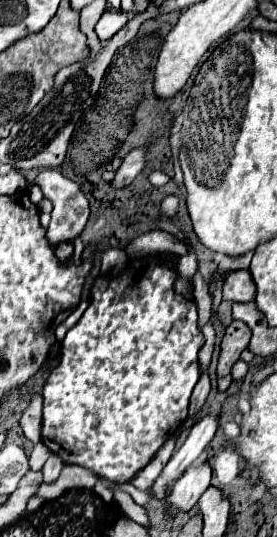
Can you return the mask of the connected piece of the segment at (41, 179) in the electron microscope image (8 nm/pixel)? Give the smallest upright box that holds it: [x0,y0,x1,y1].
[33,168,89,246]

